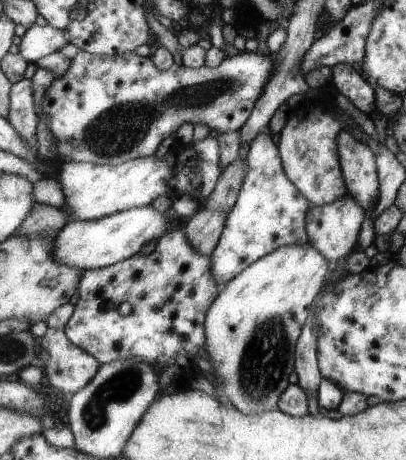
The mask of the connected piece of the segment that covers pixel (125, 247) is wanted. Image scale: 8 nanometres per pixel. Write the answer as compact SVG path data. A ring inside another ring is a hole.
M151 205L112 213L100 219L72 220L60 229L53 240L54 257L58 263L84 271L110 266L139 254L146 243L158 241L167 228L170 230L169 220Z

